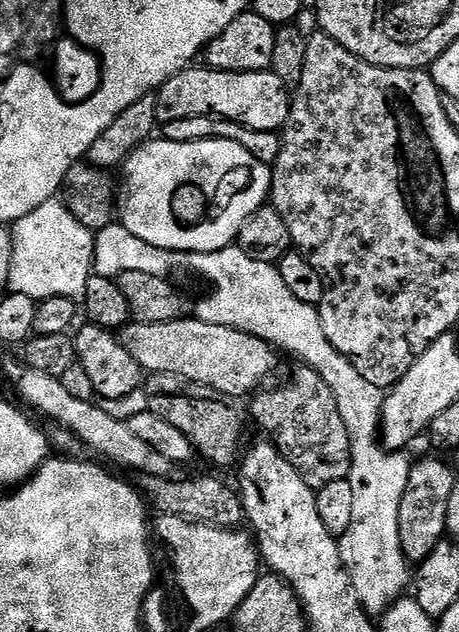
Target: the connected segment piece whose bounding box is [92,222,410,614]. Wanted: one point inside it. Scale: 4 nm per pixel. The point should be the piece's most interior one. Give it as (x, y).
(248, 295)

